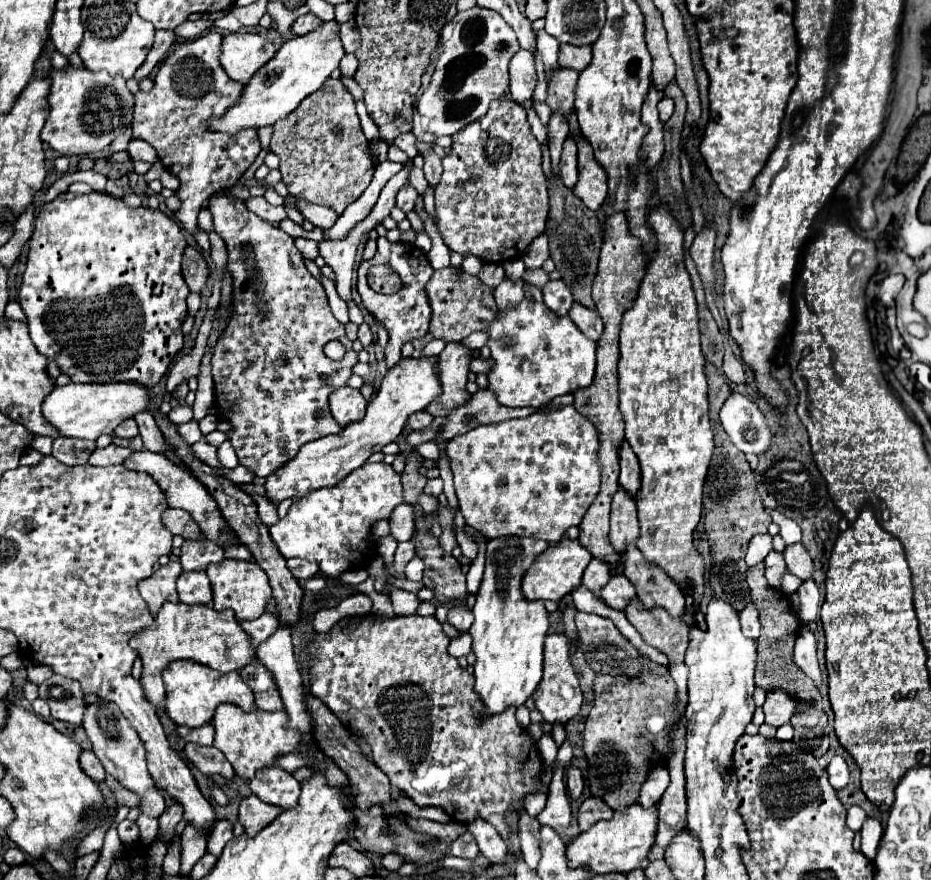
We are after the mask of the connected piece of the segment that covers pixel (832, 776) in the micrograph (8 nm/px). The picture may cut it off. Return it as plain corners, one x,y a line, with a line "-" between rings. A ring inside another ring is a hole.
833,756
827,766
827,772
829,772
829,782
835,790
843,790
847,786
849,768
847,768
847,762
843,760
843,756

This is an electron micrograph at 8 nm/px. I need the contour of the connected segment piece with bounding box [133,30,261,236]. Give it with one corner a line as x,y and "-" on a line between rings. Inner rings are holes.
211,30
197,40
177,46
165,56
153,78
153,90
135,94
133,138
149,142
157,150
165,170
179,178
181,186
175,194
181,200
181,206
173,214
193,236
197,232
201,204
213,192
235,186
261,152
257,130
253,128
247,128
237,136
207,130
207,122
219,114
223,116
243,92
243,84
231,80
219,64
221,38
219,32

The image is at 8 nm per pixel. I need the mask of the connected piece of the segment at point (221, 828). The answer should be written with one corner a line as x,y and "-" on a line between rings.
219,820
217,826
213,828
211,836
209,836
209,848
207,848
207,852
219,858
221,852
223,852
223,848
225,848
225,844
231,842
231,840
233,840
233,824
229,824
227,820

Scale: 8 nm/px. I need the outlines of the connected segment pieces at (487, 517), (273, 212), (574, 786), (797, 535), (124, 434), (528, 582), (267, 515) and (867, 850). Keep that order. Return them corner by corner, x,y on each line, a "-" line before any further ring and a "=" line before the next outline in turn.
561,406
561,408
551,408
549,412
535,412
527,418
513,418
513,420
505,420
499,424
485,424
485,426
477,426
473,430
469,430
467,434
461,434
457,438
453,438
447,444
447,458
451,464
451,472
453,472
453,480
455,480
455,492
459,498
459,506
461,512
465,516
465,522
469,526
473,526
475,530
479,530
487,540
491,538
499,538
499,536
533,536
539,540
545,540
549,544
557,544
561,540
561,536
571,528
571,526
579,526
585,512
589,510
589,506
593,504
593,500
599,494
599,484
601,484
601,466
599,466
599,438
597,438
597,430
593,426
591,420
587,420
585,416
581,416
573,406
=
263,196
249,198
245,204
247,204
247,208
249,208
251,212
255,212
261,220
271,222
271,224
277,224
277,222
281,222
281,220
287,218
283,206
271,206
=
575,766
567,768
567,788
569,788
571,798
579,798
583,792
583,776
581,776
579,768
575,768
=
771,512
771,518
773,518
773,522
777,522
779,524
779,528
781,528
781,538
783,538
783,542
785,542
785,546
791,546
791,544
797,544
799,540
801,540
801,528
797,526
797,522
793,522
793,520
789,520
789,518
785,518
785,516
781,516
779,512
=
133,418
121,422
117,428
115,428
115,436
121,436
121,438
135,438
139,434
137,430
137,422
=
563,538
557,546
549,546
545,552
541,552
535,560
535,564
525,572
523,576
523,596
527,600
553,600
559,602
565,594
569,594
577,584
581,584
583,570
591,562
589,552
579,544
579,540
=
251,494
253,496
253,500
257,502
257,506
259,506
259,516
261,516
261,520
265,520
267,522
267,526
273,526
277,520
279,520
279,516
277,516
277,506
273,504
273,502
269,502
269,498
265,498
265,496
261,496
261,494
=
867,818
865,824
863,824
863,828
861,828
861,852
869,860
875,860
875,856
877,856
881,834
883,834
883,828
881,828
879,820

